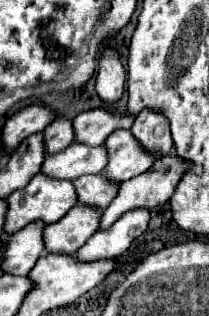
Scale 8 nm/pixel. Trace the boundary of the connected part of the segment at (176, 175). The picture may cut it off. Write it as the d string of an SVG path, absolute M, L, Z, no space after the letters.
M168 155L164 159L158 159L144 175L132 177L132 179L128 179L128 183L122 183L118 187L116 197L112 199L112 203L108 205L108 209L100 217L100 229L102 231L108 229L114 221L120 219L120 215L124 215L128 211L134 211L134 209L154 209L156 205L166 203L172 197L172 191L176 189L178 181L182 179L182 175L184 175L186 169L188 169L188 163L186 161L178 159L176 155Z

